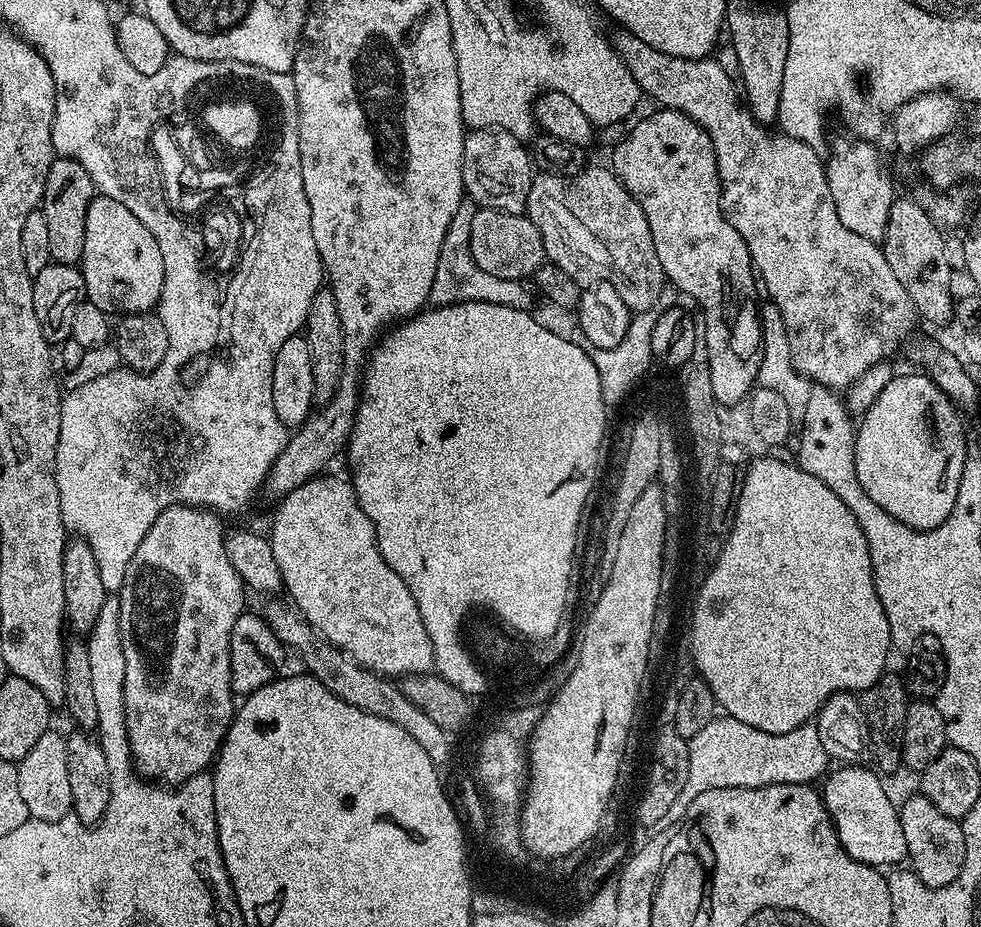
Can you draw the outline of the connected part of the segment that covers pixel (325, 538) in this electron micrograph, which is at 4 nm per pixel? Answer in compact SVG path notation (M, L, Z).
M321 474L314 480L306 481L302 486L298 486L298 490L289 492L277 503L280 505L277 506L276 513L272 516L270 543L274 554L274 562L278 562L278 570L284 579L283 591L292 595L293 601L291 600L291 603L296 611L311 624L316 633L327 640L328 643L339 648L345 656L351 656L356 663L370 669L371 672L379 672L381 676L389 678L403 678L413 676L419 672L432 672L434 668L434 650L430 642L430 634L426 634L426 626L422 626L422 614L418 614L418 602L414 602L414 594L410 594L406 582L402 582L402 578L398 578L398 574L394 574L394 570L390 570L386 558L380 553L380 548L376 544L374 526L370 522L370 518L366 518L351 483L347 479L339 480L336 476L328 475Z

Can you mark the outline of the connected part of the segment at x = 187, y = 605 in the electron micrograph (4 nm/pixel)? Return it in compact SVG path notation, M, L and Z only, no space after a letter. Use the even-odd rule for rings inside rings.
M175 504L162 514L158 514L158 518L154 522L154 526L150 526L146 538L142 538L142 546L138 546L138 550L134 550L134 558L130 558L130 570L126 570L124 584L118 593L122 658L126 658L124 721L126 722L128 745L132 751L131 759L141 777L152 782L159 782L164 786L182 784L194 774L205 771L215 761L220 745L224 742L224 735L228 733L228 728L232 725L234 693L230 678L230 630L234 630L234 622L240 617L240 613L245 611L246 585L228 557L226 531L224 532L224 524L219 519L221 517L215 511L191 504Z

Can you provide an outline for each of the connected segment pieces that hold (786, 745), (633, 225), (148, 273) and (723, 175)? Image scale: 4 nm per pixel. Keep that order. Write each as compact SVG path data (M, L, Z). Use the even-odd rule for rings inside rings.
M720 714L716 719L706 722L706 727L692 736L688 741L688 749L690 774L686 774L673 805L666 810L663 818L665 825L678 823L690 802L706 790L757 788L767 784L812 784L816 779L819 781L830 768L829 746L811 723L775 736L766 734L766 730L754 730L754 726L746 726L746 722L738 722L733 716Z
M588 166L576 176L556 175L547 171L533 175L526 214L534 226L538 226L538 234L542 234L544 249L551 263L566 270L566 274L578 281L603 282L614 286L622 302L626 302L633 313L648 314L653 311L651 308L659 302L660 295L666 289L662 262L658 262L658 250L654 250L650 222L646 222L642 206L638 206L638 202L628 193L611 167Z
M93 199L86 214L84 249L78 267L84 276L84 295L98 310L127 314L151 312L159 305L164 285L162 250L158 250L154 234L122 202Z
M619 30L620 32L611 33L610 39L612 42L612 47L615 48L616 52L620 56L620 60L623 61L625 65L627 65L630 70L632 77L638 82L638 86L640 87L641 93L645 97L648 96L652 100L657 100L657 105L660 108L672 108L675 112L681 112L682 114L686 114L690 117L694 122L698 122L702 127L706 130L708 137L710 138L712 145L716 150L716 165L718 166L719 174L720 174L720 200L722 203L722 207L724 209L725 215L728 217L728 220L731 221L732 225L740 234L742 234L742 238L746 242L746 246L750 250L750 256L752 258L752 267L758 273L759 279L762 281L763 287L764 284L768 287L768 292L770 295L771 303L774 303L778 306L778 310L782 314L782 322L786 322L786 330L788 331L788 337L790 338L790 354L792 355L792 365L797 368L799 372L803 376L807 376L809 380L812 381L813 385L821 384L824 387L831 388L833 390L847 390L853 382L856 381L858 377L862 374L866 374L866 370L870 370L870 366L874 366L875 364L887 361L889 359L888 355L891 354L892 351L895 350L896 347L899 346L900 343L903 342L904 339L907 338L908 335L912 332L912 327L915 326L916 320L918 321L918 313L916 310L915 304L913 304L912 299L906 294L906 290L902 286L902 282L898 282L898 277L894 275L894 270L890 270L890 262L886 262L886 258L884 257L884 249L881 247L877 241L867 240L866 238L862 238L858 234L854 234L854 230L848 230L846 226L842 226L842 218L838 218L838 210L834 206L834 198L830 194L830 186L828 185L828 173L826 171L825 161L820 160L820 152L817 149L811 148L809 144L806 142L802 142L801 140L795 140L793 136L785 136L783 134L777 134L777 136L771 136L769 129L765 127L765 125L760 124L751 114L751 110L742 103L741 93L738 91L737 81L734 79L732 81L732 76L727 72L726 69L723 68L722 65L719 64L718 61L712 60L713 58L705 58L702 60L691 60L690 58L678 58L677 56L671 56L670 54L662 54L662 50L654 50L654 46L650 46L646 42L642 42L642 38L638 38L637 36L632 35L631 32L627 30Z

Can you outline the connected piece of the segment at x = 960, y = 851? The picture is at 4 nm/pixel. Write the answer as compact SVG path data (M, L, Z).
M913 799L913 804L898 808L902 831L908 847L907 863L928 888L944 888L962 870L964 861L964 825L942 814L929 800Z

